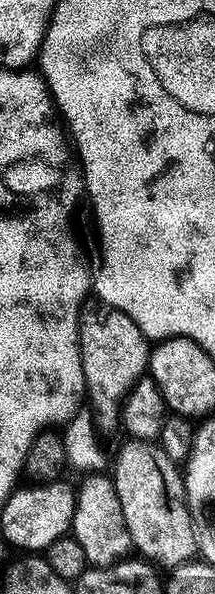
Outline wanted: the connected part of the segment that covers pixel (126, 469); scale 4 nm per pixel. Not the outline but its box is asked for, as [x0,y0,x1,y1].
[112,440,198,568]

